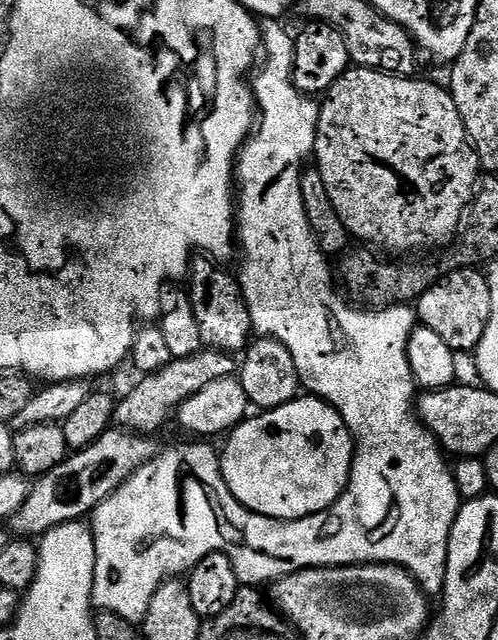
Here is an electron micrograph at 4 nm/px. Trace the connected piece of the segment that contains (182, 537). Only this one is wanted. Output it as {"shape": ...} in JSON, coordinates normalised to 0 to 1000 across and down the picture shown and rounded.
{"shape":[[[536,30],[532,34],[524,38],[522,42],[522,67],[530,75],[530,80],[536,80],[538,84],[544,86],[544,92],[536,95],[534,100],[526,105],[526,113],[520,114],[518,119],[512,116],[506,123],[506,141],[510,145],[510,152],[514,156],[514,173],[522,181],[522,191],[516,194],[514,203],[504,209],[502,216],[494,219],[488,231],[478,239],[478,245],[474,250],[474,373],[482,381],[482,398],[486,392],[486,430],[482,428],[482,441],[486,444],[486,463],[490,464],[490,470],[498,477],[498,489],[506,495],[506,508],[510,509],[510,517],[516,519],[520,525],[552,530],[554,533],[562,533],[562,539],[570,539],[578,545],[578,552],[586,552],[586,564],[594,564],[594,577],[598,578],[598,586],[606,591],[606,605],[612,609],[622,609],[616,613],[629,614],[637,622],[651,625],[655,630],[663,631],[665,636],[673,636],[675,641],[681,642],[687,648],[687,655],[695,661],[695,667],[703,672],[705,680],[711,681],[711,722],[703,727],[703,752],[697,755],[693,764],[687,766],[687,773],[679,778],[667,791],[659,794],[657,798],[637,798],[631,805],[620,805],[618,808],[610,808],[608,811],[540,811],[534,805],[518,805],[512,798],[500,798],[498,794],[492,792],[486,784],[472,777],[464,767],[458,764],[458,758],[450,752],[450,745],[446,744],[446,725],[442,722],[442,711],[436,703],[428,705],[422,698],[412,698],[412,691],[406,689],[382,689],[390,692],[382,692],[376,698],[341,698],[335,702],[319,703],[319,708],[311,717],[305,720],[297,720],[291,723],[283,733],[271,739],[265,745],[257,745],[257,752],[249,752],[249,758],[241,758],[241,764],[233,764],[209,781],[199,792],[185,802],[185,813],[189,811],[189,817],[185,816],[185,828],[189,831],[189,856],[193,858],[193,886],[189,889],[189,908],[185,913],[185,942],[197,955],[223,955],[225,958],[233,958],[241,964],[249,964],[265,975],[275,975],[279,970],[293,966],[293,953],[297,952],[297,945],[305,939],[305,933],[313,927],[313,920],[321,920],[321,914],[333,909],[335,905],[345,905],[351,902],[371,900],[376,895],[386,891],[394,881],[402,877],[410,877],[410,870],[418,870],[426,864],[450,864],[458,870],[458,877],[466,877],[466,889],[474,889],[474,902],[478,903],[480,913],[492,914],[496,917],[516,919],[518,911],[534,911],[540,913],[544,908],[552,905],[568,905],[574,898],[584,898],[586,895],[594,895],[596,892],[608,892],[610,889],[618,889],[620,886],[705,886],[711,880],[793,880],[797,886],[809,886],[813,892],[823,894],[825,898],[831,900],[831,906],[837,908],[847,917],[847,922],[855,925],[857,931],[871,933],[886,925],[888,920],[888,898],[896,894],[896,872],[900,870],[900,845],[904,844],[904,828],[908,827],[908,820],[912,819],[912,811],[920,805],[920,794],[924,791],[924,775],[920,772],[920,766],[916,764],[916,755],[912,752],[912,739],[906,730],[906,725],[900,722],[896,725],[898,713],[892,709],[890,700],[884,697],[878,686],[871,684],[869,680],[863,678],[861,673],[855,672],[853,667],[847,666],[847,658],[839,652],[839,645],[835,641],[835,600],[831,597],[831,591],[827,589],[827,577],[823,575],[823,566],[819,564],[819,533],[823,531],[823,523],[829,520],[831,513],[835,509],[835,486],[829,478],[823,477],[801,477],[797,480],[761,480],[757,483],[737,483],[727,477],[713,477],[693,459],[677,461],[671,456],[671,436],[675,442],[675,430],[663,425],[663,417],[659,413],[659,402],[649,395],[643,389],[643,383],[635,383],[635,370],[627,370],[627,358],[618,352],[618,339],[614,338],[614,328],[610,327],[610,308],[606,306],[606,275],[610,272],[610,263],[616,259],[614,247],[618,250],[631,241],[631,228],[635,227],[637,217],[637,195],[639,195],[639,177],[641,177],[641,163],[633,159],[624,150],[608,148],[604,142],[596,142],[590,138],[590,64],[592,56],[588,53],[580,55],[578,50],[566,44],[568,38],[554,30]]]}

